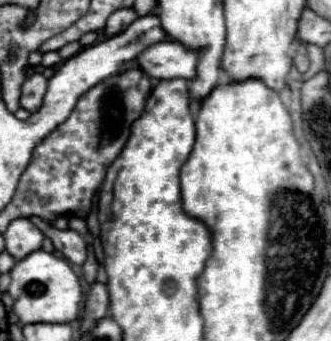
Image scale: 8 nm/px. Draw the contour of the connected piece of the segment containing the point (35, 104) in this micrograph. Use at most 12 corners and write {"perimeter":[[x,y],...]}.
{"perimeter":[[31,74],[21,88],[21,106],[37,112],[47,78]]}

